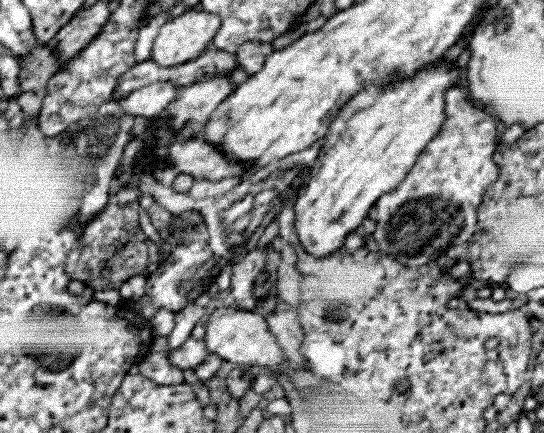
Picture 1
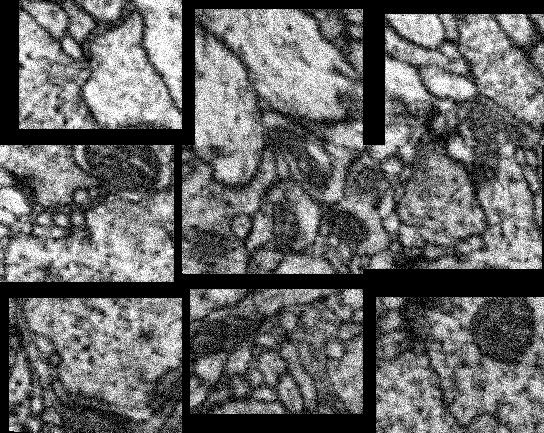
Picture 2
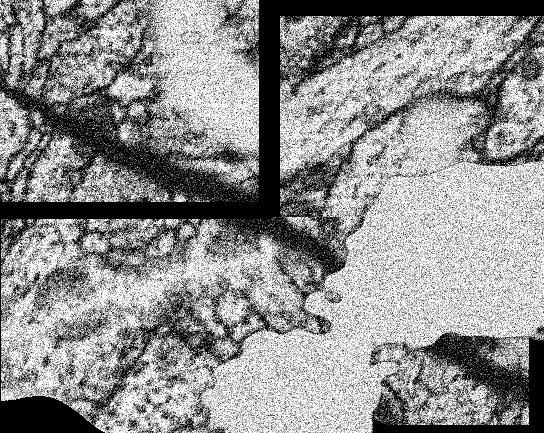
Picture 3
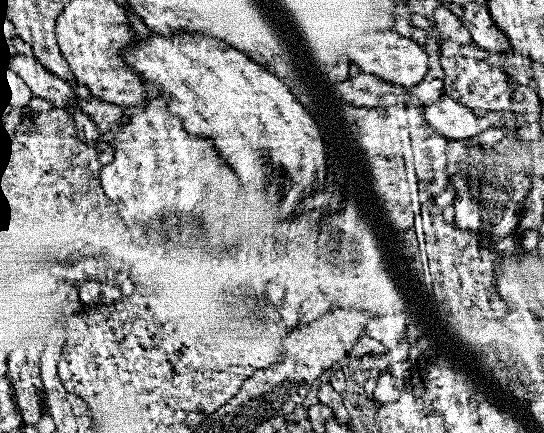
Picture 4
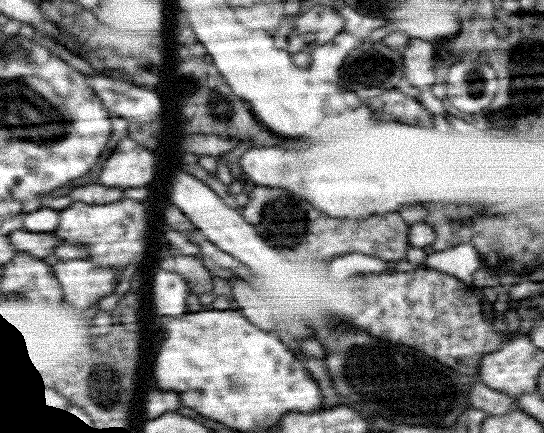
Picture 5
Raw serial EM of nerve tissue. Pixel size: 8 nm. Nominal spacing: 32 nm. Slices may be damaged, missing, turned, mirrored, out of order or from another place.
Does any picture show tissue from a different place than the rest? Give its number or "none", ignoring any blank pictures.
5

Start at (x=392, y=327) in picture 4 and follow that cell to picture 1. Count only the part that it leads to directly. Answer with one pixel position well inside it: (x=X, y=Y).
(x=194, y=351)

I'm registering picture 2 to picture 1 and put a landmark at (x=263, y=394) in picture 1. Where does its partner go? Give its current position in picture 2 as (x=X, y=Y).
(x=282, y=331)

